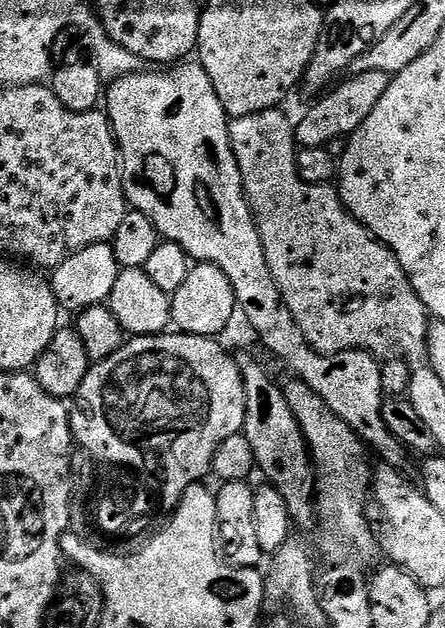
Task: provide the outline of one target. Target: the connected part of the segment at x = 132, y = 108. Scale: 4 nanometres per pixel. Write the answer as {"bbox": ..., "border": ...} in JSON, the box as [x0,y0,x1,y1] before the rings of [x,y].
{"bbox":[105,59,413,471],"border":[[[187,59],[182,63],[172,64],[166,71],[155,72],[159,73],[146,73],[146,71],[140,71],[138,73],[130,73],[124,77],[116,77],[105,89],[105,112],[108,119],[111,120],[111,129],[115,133],[116,143],[119,145],[119,155],[123,166],[123,190],[127,196],[128,206],[136,213],[149,215],[149,219],[153,219],[153,227],[157,227],[160,238],[162,238],[163,241],[177,243],[177,247],[181,247],[185,250],[192,262],[206,263],[208,265],[221,267],[221,271],[225,271],[225,276],[228,277],[229,283],[233,283],[233,295],[235,296],[238,312],[241,314],[241,317],[244,317],[244,319],[251,324],[252,331],[263,340],[264,347],[267,348],[277,360],[284,361],[284,363],[295,372],[292,374],[294,374],[298,380],[303,381],[309,386],[309,388],[323,400],[325,407],[329,407],[329,411],[333,411],[333,415],[337,415],[337,419],[344,421],[345,424],[357,434],[359,440],[363,442],[364,446],[366,446],[374,456],[375,453],[379,456],[378,460],[382,462],[382,464],[400,471],[407,471],[407,468],[411,465],[411,460],[413,460],[412,454],[395,438],[393,431],[389,431],[389,427],[385,427],[385,419],[383,418],[385,394],[381,387],[381,371],[383,370],[383,366],[380,358],[376,357],[373,353],[366,353],[364,349],[341,351],[340,353],[332,353],[330,355],[316,353],[307,341],[307,336],[301,331],[301,327],[297,327],[297,323],[293,319],[289,307],[285,307],[285,303],[281,299],[281,291],[277,287],[277,283],[269,271],[269,263],[265,259],[265,247],[261,243],[261,235],[255,226],[255,217],[251,213],[251,204],[247,202],[247,197],[243,194],[241,171],[237,167],[237,159],[233,155],[233,147],[231,146],[231,140],[229,139],[229,131],[227,130],[229,118],[227,112],[221,107],[221,99],[217,99],[217,91],[213,91],[213,83],[209,83],[209,75],[205,75],[205,67],[199,64],[198,60]]]}

